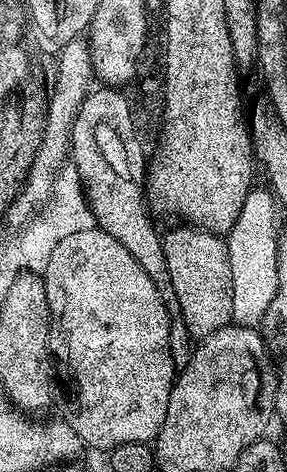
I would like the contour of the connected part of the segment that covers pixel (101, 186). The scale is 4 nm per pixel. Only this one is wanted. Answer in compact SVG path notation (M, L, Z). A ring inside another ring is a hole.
M101 85L98 88L98 91L93 89L88 92L78 106L77 115L73 119L68 146L72 146L77 143L77 139L81 139L81 151L77 151L77 159L72 163L81 163L81 171L78 175L85 175L85 182L81 184L81 187L83 190L89 187L89 192L85 194L85 201L93 199L89 211L91 214L97 211L97 214L93 216L95 223L101 219L97 226L102 231L111 233L111 237L115 237L115 241L119 241L119 245L123 245L123 249L135 259L145 276L152 281L156 291L164 292L169 286L169 274L161 244L162 236L159 231L157 235L157 231L153 228L153 223L147 215L143 179L127 179L121 175L119 167L111 167L105 161L105 149L101 149L97 139L93 137L93 127L91 127L95 119L109 117L111 109L117 109L115 103L121 103L126 96L109 85Z

